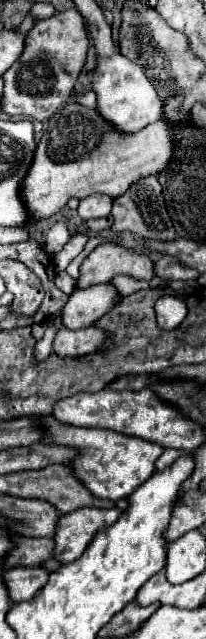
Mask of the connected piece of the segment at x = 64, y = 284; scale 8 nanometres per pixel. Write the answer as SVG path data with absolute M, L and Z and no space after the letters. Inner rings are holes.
M64 271L56 275L56 287L58 287L60 291L64 291L66 295L70 295L70 293L72 293L74 285L76 285L76 281L74 281L74 279L70 279L70 277L68 277Z

